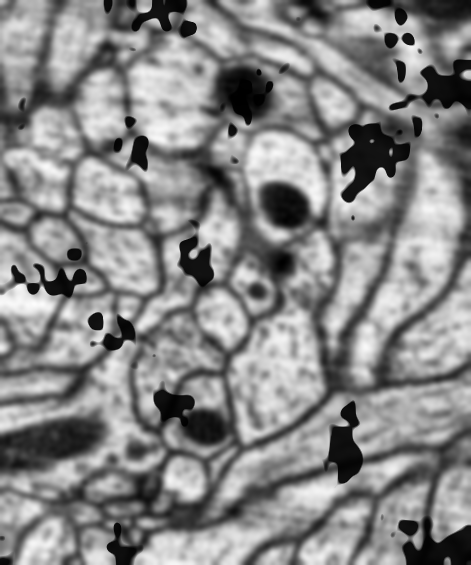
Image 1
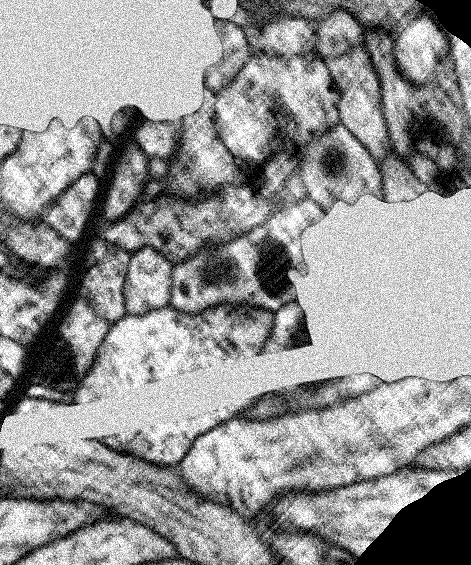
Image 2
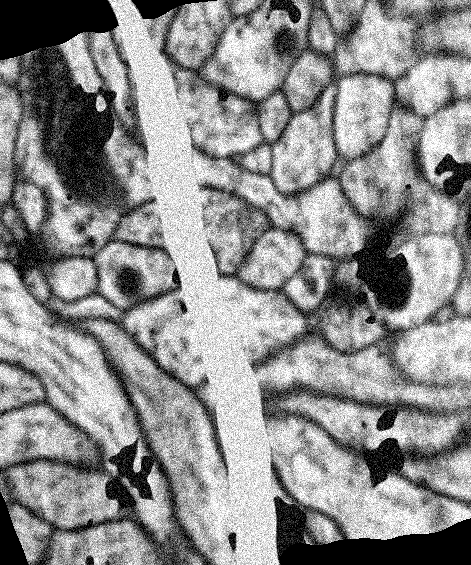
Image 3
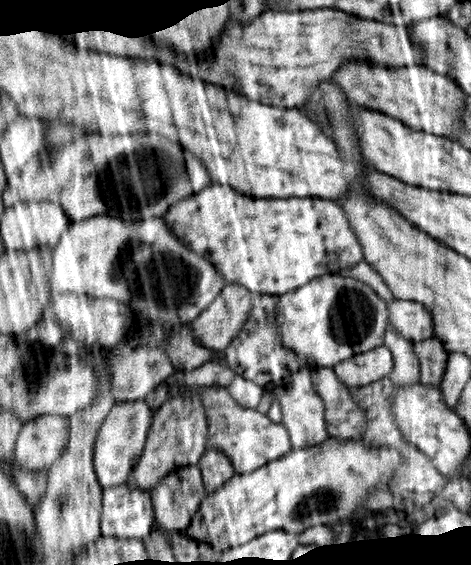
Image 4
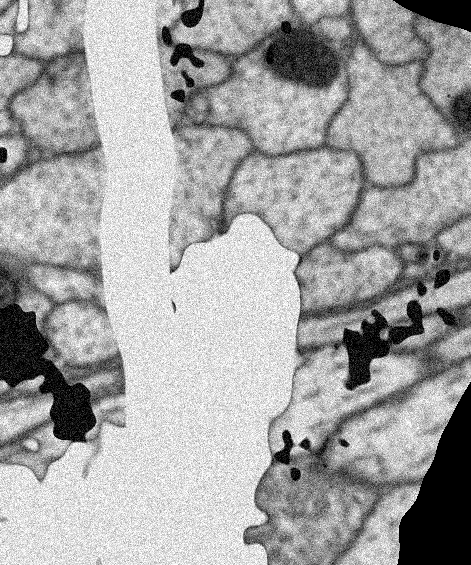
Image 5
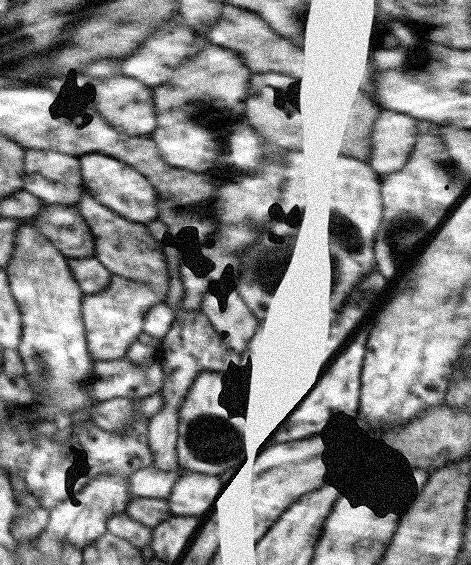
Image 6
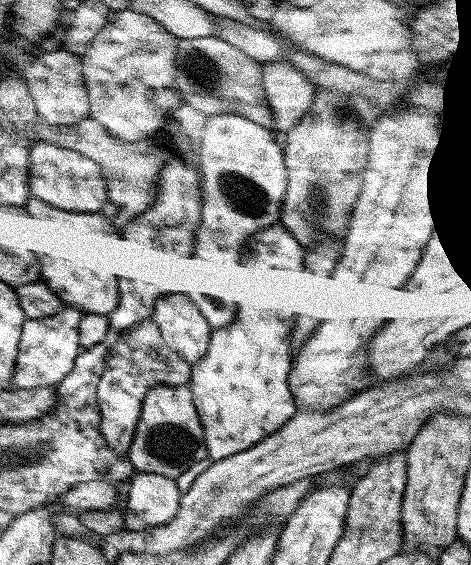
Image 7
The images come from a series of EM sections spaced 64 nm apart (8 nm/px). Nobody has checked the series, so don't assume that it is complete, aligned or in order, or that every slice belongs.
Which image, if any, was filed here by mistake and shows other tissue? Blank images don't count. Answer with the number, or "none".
5

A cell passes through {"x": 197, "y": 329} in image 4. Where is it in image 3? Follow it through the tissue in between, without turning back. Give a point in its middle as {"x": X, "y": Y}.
{"x": 278, "y": 256}

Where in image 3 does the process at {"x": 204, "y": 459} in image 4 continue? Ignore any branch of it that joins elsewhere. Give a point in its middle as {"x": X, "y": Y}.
{"x": 274, "y": 115}

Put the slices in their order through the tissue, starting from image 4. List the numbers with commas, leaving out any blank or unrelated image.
4, 6, 2, 7, 1, 3

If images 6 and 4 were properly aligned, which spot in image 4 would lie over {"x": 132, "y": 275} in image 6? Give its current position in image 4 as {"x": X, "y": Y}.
{"x": 205, "y": 419}

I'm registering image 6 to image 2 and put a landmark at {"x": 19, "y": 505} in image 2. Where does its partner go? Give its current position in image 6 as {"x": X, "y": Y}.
{"x": 265, "y": 542}

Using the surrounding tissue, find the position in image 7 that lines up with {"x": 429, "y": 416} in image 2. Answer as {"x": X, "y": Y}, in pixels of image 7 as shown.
{"x": 417, "y": 152}

